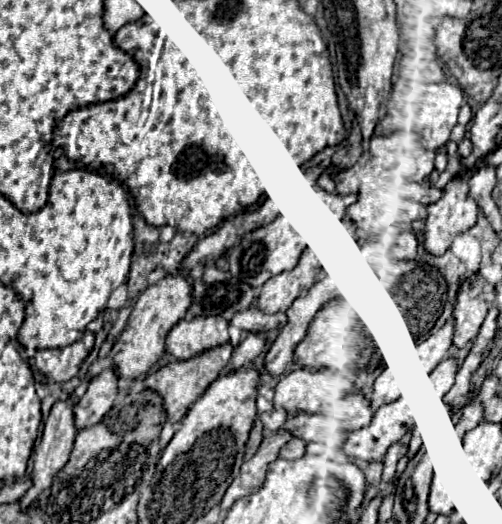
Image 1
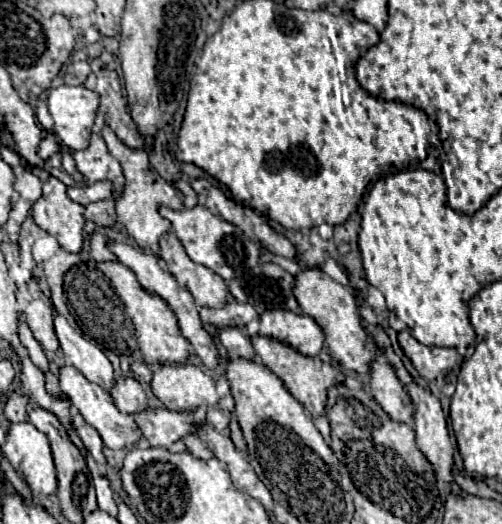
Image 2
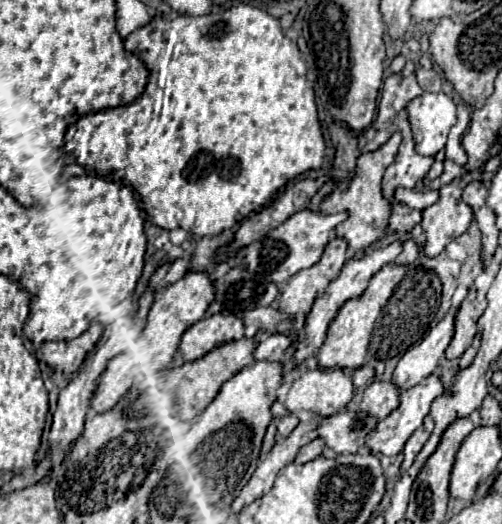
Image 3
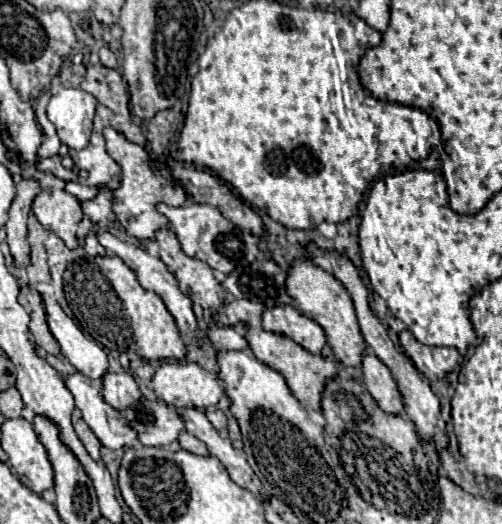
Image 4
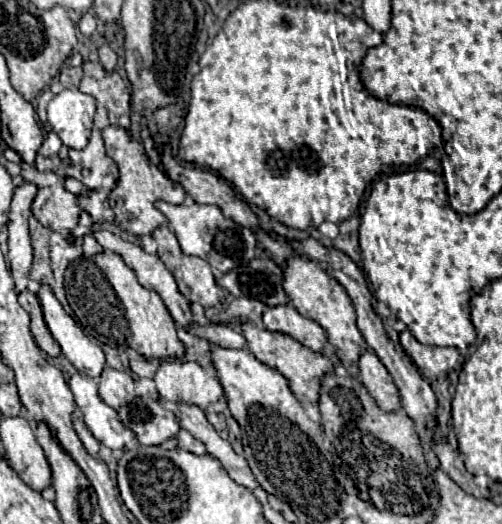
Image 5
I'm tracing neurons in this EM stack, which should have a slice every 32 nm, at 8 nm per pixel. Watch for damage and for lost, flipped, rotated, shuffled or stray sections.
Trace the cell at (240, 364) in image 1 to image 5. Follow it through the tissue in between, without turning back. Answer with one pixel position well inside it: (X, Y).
(219, 335)

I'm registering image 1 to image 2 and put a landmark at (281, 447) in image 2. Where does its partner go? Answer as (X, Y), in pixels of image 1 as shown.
(213, 447)

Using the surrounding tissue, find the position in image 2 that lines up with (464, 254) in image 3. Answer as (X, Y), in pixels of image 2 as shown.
(40, 248)

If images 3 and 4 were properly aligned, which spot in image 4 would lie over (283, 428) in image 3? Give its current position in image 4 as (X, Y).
(221, 422)

